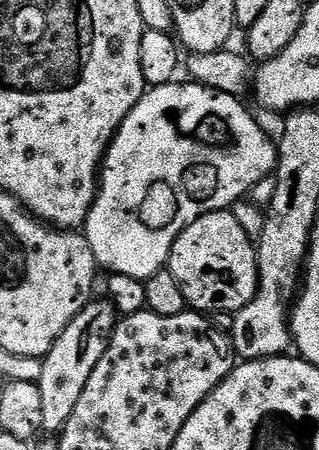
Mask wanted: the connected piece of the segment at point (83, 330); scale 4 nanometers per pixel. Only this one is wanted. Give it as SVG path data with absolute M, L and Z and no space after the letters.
M108 299L91 300L65 327L64 333L57 338L52 349L41 360L41 377L37 385L43 398L42 428L47 434L57 434L65 427L68 417L76 407L76 402L80 401L80 396L84 393L88 378L110 344L117 320L117 311Z

